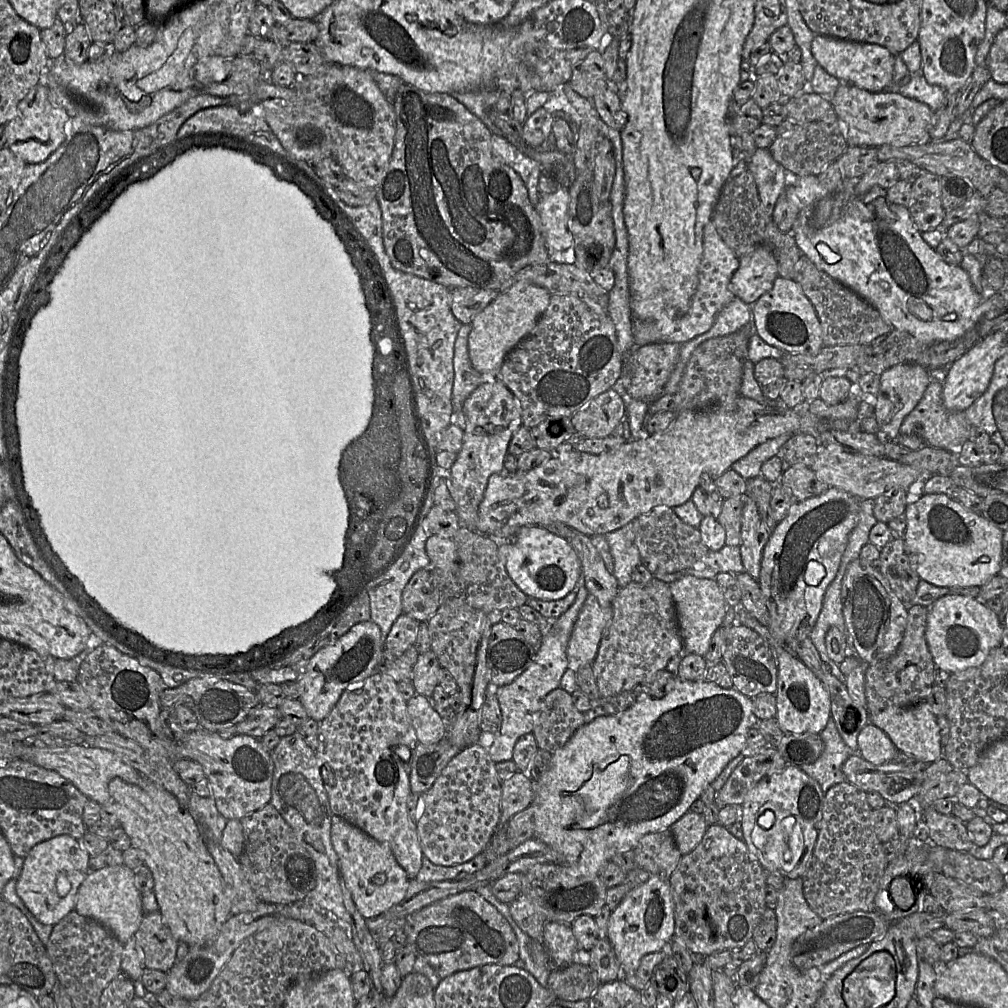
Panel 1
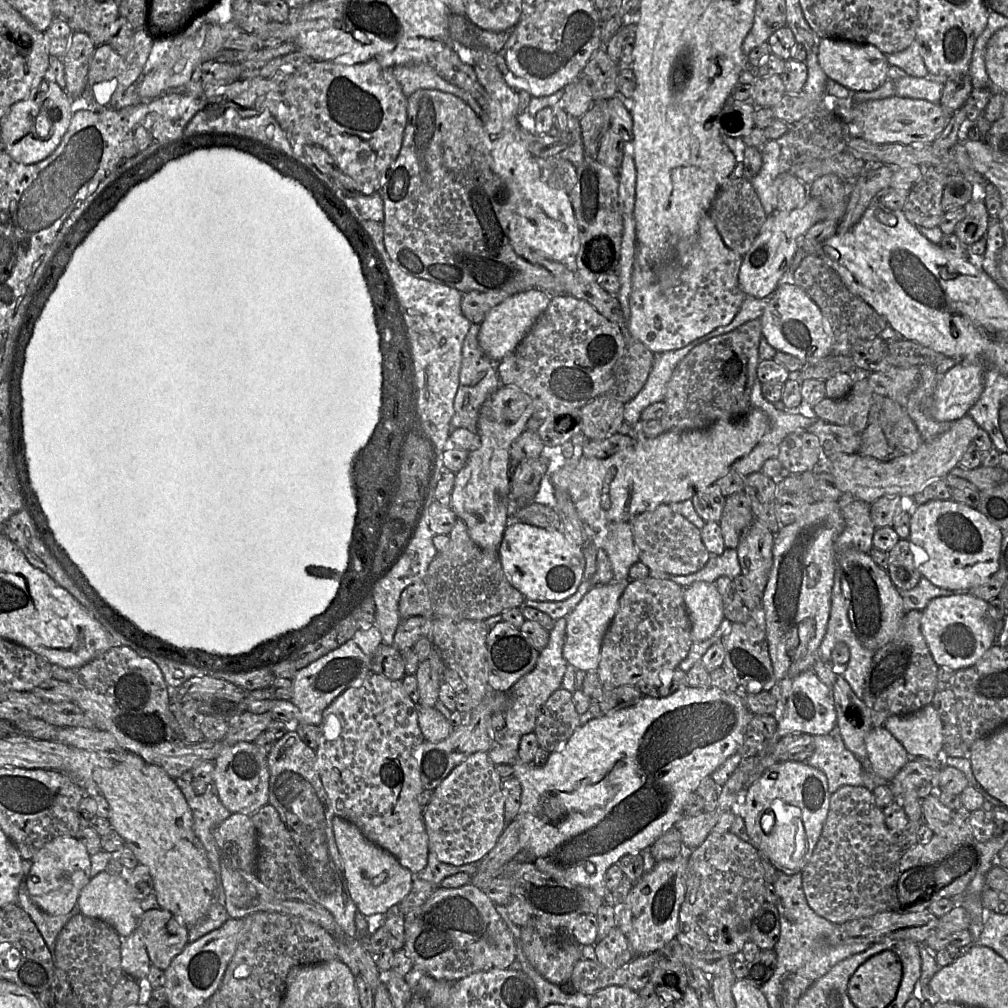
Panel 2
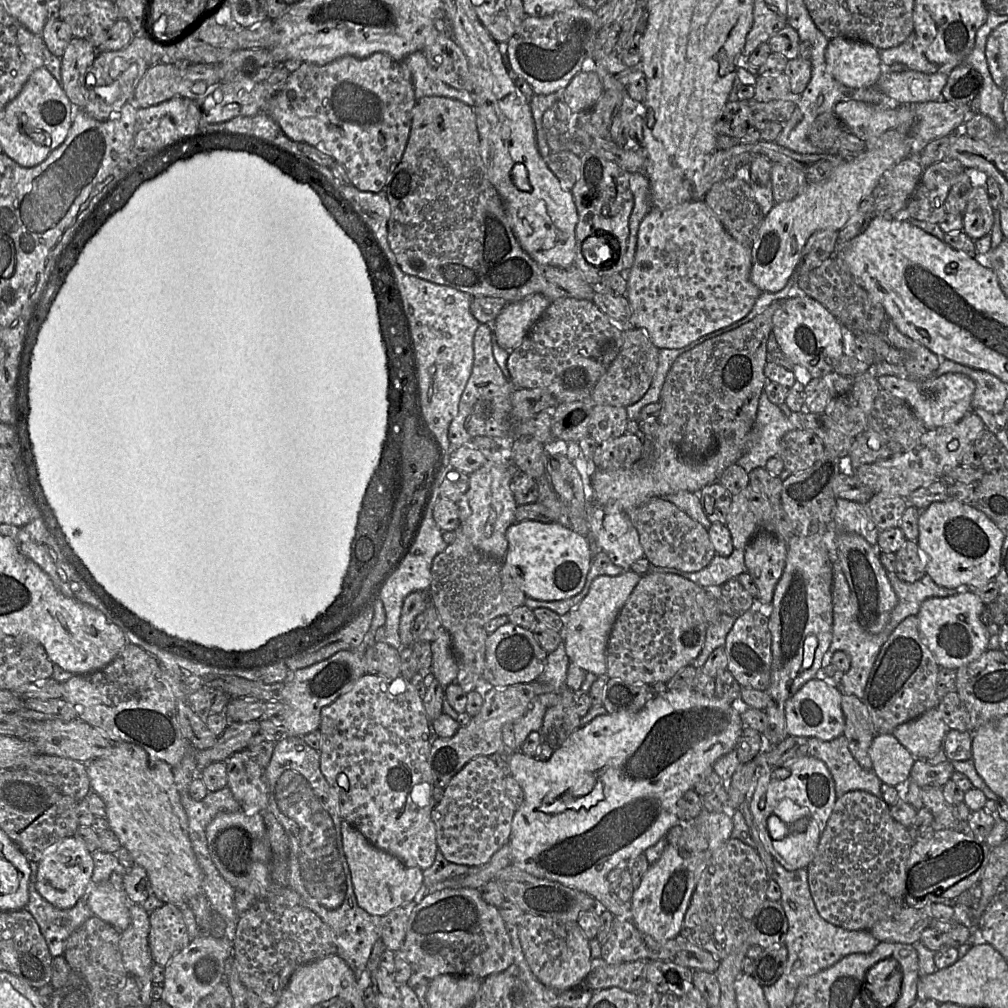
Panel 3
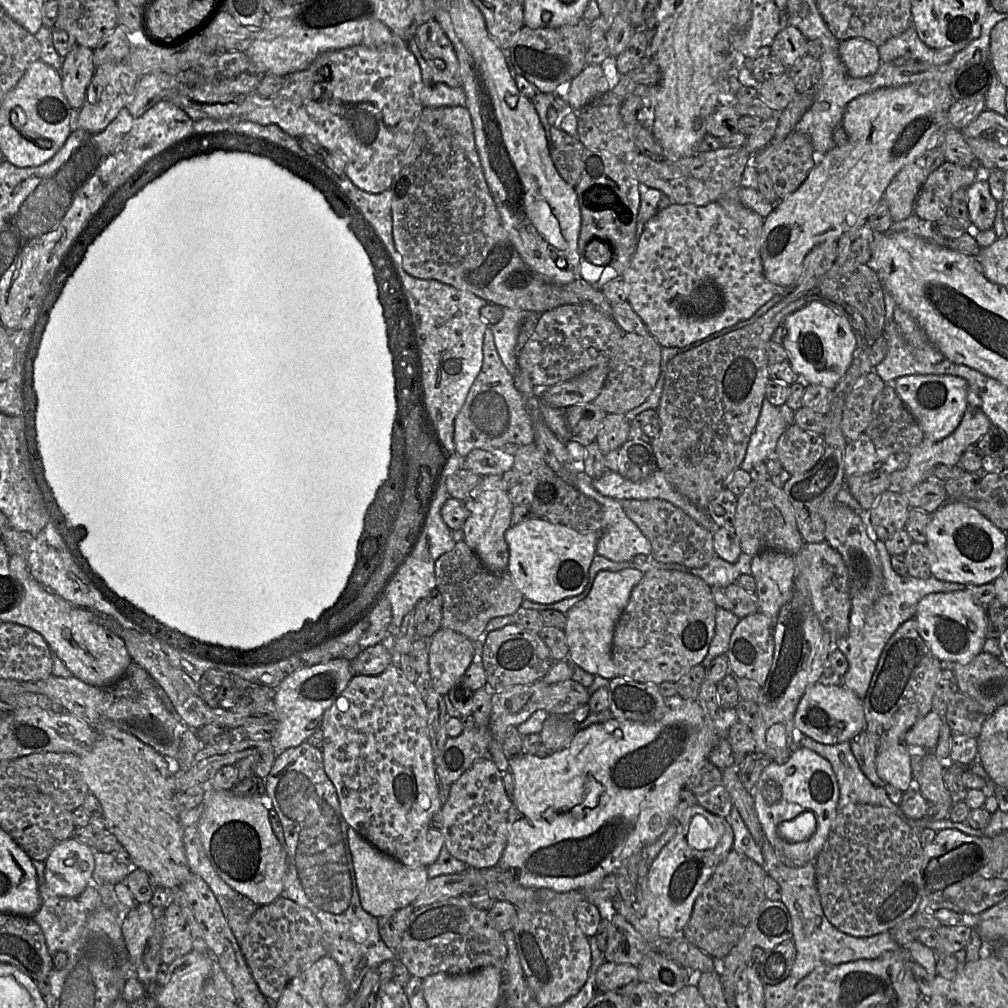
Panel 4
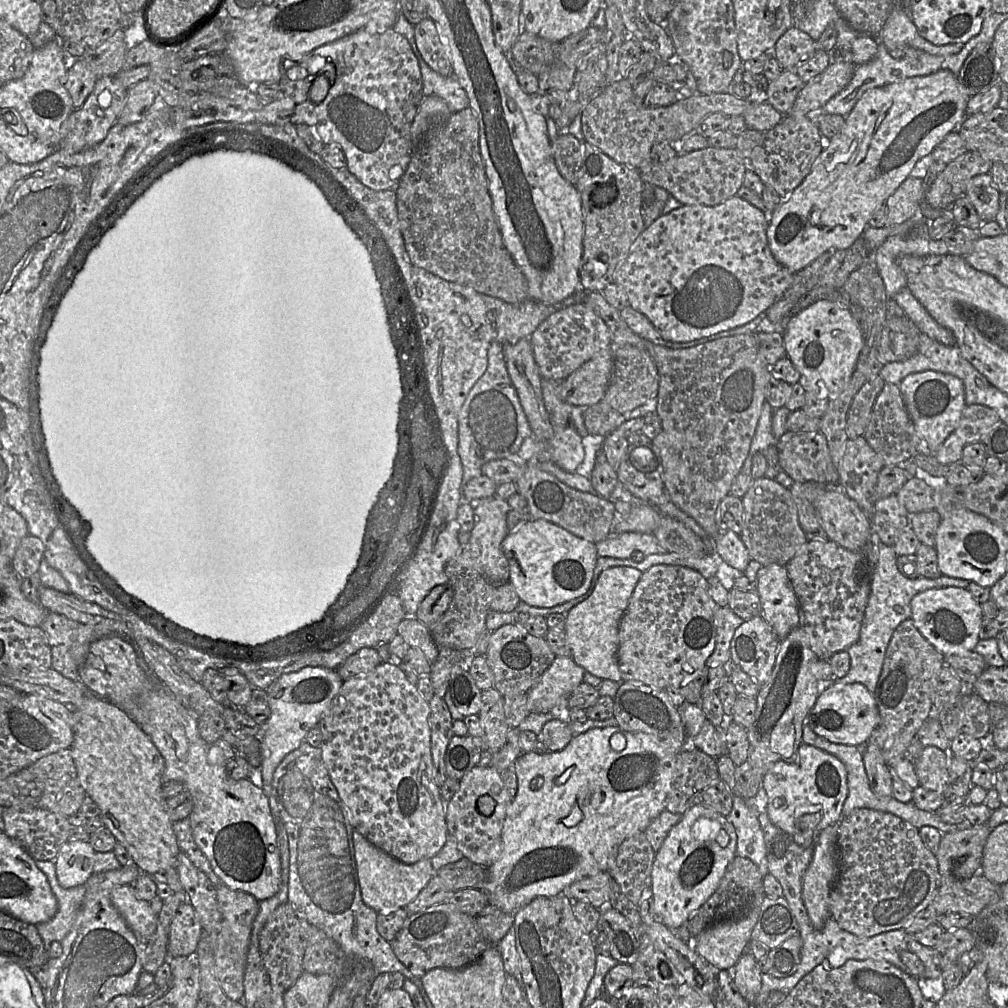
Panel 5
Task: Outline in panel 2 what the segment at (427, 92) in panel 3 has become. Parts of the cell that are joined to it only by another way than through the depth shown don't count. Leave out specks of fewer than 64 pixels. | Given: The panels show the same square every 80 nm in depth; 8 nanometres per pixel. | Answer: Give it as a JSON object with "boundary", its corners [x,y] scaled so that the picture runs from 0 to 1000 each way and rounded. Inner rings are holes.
{"boundary":[[[414,63],[392,65],[390,66],[390,74],[404,96],[416,88],[436,89],[453,95],[475,116],[477,114],[476,103],[464,90],[443,81],[426,63]]]}

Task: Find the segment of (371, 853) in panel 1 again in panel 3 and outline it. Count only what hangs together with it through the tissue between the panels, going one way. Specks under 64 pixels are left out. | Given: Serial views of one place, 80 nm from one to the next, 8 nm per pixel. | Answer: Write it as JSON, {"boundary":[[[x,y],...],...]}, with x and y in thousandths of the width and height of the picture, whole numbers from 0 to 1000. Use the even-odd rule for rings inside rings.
{"boundary":[[[343,813],[338,815],[338,831],[354,896],[369,910],[380,910],[387,904],[410,895],[422,881],[420,863],[404,860],[394,850],[373,841]]]}

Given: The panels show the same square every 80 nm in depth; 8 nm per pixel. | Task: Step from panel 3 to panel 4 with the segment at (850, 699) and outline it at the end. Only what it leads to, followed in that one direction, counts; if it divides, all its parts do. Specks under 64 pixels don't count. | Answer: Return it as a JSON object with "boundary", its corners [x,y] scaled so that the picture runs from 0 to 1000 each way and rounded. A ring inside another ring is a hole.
{"boundary":[[[857,723],[848,729],[842,737],[845,747],[858,770],[866,778],[877,781],[878,777],[870,767],[869,751],[871,748],[871,741],[865,729],[860,723]]]}

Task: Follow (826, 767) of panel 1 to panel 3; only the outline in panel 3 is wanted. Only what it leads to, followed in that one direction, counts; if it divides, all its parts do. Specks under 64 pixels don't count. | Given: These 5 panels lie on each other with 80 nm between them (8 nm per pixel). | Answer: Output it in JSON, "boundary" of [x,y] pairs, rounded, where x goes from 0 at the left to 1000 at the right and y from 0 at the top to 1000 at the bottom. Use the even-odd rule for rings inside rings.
{"boundary":[[[838,730],[822,735],[801,732],[802,749],[818,757],[828,776],[829,791],[855,784],[874,792],[875,775],[865,764],[855,762],[844,748]]]}

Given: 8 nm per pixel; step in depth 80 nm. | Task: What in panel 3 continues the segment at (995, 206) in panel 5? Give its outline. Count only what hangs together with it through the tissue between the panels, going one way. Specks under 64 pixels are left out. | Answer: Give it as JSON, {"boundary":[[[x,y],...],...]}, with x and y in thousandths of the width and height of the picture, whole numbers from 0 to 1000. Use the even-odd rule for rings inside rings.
{"boundary":[[[969,182],[955,212],[955,230],[968,239],[983,230],[985,215],[979,188],[975,182]]]}

